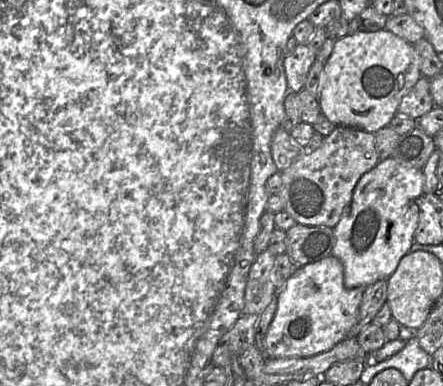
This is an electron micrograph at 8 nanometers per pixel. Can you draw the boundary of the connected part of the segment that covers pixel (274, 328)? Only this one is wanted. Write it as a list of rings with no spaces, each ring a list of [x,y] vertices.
[[[333,255],[299,267],[282,289],[276,289],[277,308],[263,338],[267,358],[304,358],[326,352],[348,337],[358,317],[364,293],[363,287],[347,289],[344,285],[344,267]]]

